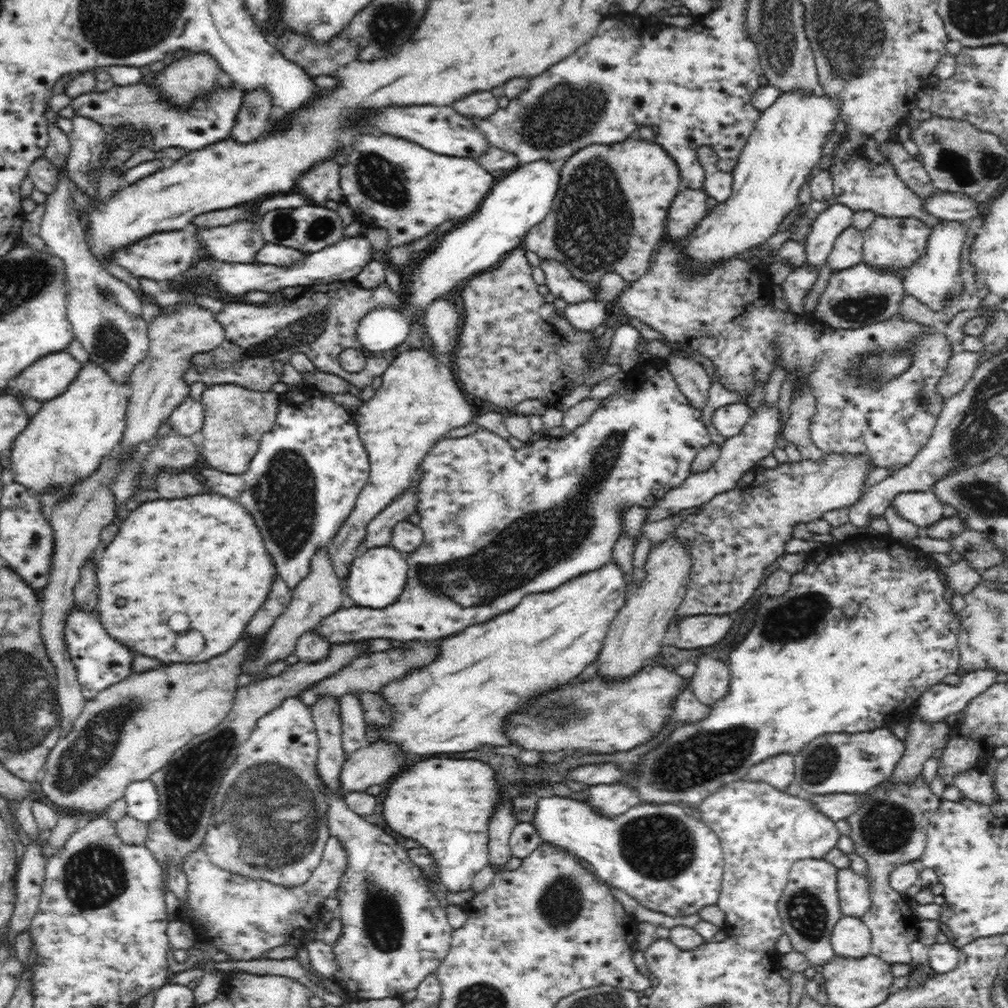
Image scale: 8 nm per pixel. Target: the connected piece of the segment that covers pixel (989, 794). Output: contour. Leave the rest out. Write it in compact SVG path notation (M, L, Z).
M972 769L955 778L954 785L960 789L965 799L987 806L1002 802L1000 793L994 789L994 779L983 769Z

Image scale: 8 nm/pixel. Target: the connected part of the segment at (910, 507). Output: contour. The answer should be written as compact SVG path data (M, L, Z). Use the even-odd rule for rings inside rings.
M905 492L897 494L891 501L902 518L925 529L944 518L944 503L933 493Z

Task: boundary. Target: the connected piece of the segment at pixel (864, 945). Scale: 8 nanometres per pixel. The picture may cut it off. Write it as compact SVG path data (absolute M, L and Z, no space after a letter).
M843 916L831 933L834 954L848 958L861 959L871 949L871 933L868 926L858 917Z

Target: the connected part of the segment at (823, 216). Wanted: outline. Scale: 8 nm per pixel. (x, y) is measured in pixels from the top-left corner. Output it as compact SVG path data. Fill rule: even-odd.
M833 202L826 210L812 215L810 231L804 239L807 267L819 270L827 263L827 257L833 249L835 240L852 225L852 209Z

